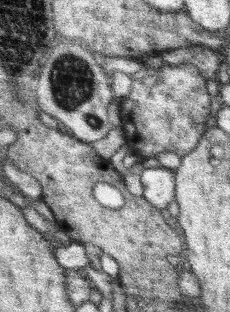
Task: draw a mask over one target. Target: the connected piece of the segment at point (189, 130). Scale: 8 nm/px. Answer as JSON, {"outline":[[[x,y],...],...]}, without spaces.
{"outline":[[[165,63],[159,70],[144,66],[131,77],[133,88],[130,95],[119,100],[127,145],[135,155],[145,159],[166,152],[174,152],[181,157],[189,154],[205,133],[205,122],[211,114],[209,94],[199,70],[193,63]]]}

